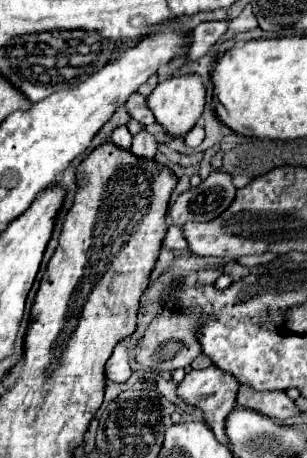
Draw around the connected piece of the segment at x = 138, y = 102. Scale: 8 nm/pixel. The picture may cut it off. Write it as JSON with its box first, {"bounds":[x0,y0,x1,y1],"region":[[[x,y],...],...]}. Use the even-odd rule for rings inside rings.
{"bounds":[126,93,156,127],"region":[[[140,93],[132,95],[128,101],[126,101],[126,109],[130,113],[130,117],[134,117],[138,123],[142,123],[144,127],[146,125],[156,125],[156,119],[152,115],[152,111],[148,109],[146,105],[146,97],[142,97]]]}

